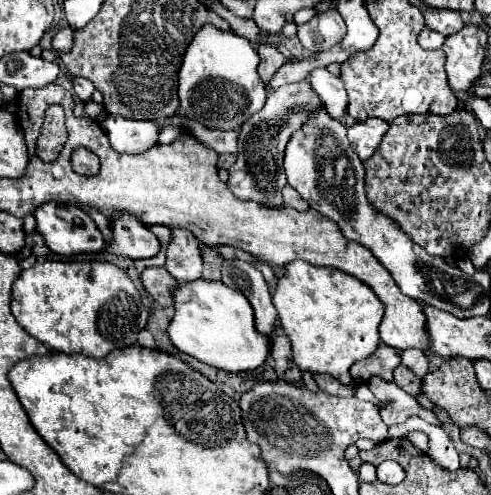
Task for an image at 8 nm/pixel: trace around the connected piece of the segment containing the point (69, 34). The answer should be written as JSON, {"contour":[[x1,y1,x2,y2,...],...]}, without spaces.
{"contour":[[71,27,59,29,57,35,53,37,53,49,55,51,69,51,71,45,73,45,73,31,71,31]]}

